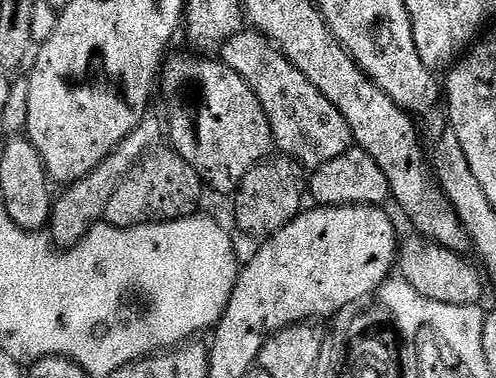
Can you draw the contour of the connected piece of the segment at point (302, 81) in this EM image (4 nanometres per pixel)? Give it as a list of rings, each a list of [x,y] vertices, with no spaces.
[[[253,29],[242,30],[224,44],[223,50],[224,63],[249,82],[265,107],[276,150],[282,156],[316,169],[350,150],[349,122],[341,110],[264,35]]]

